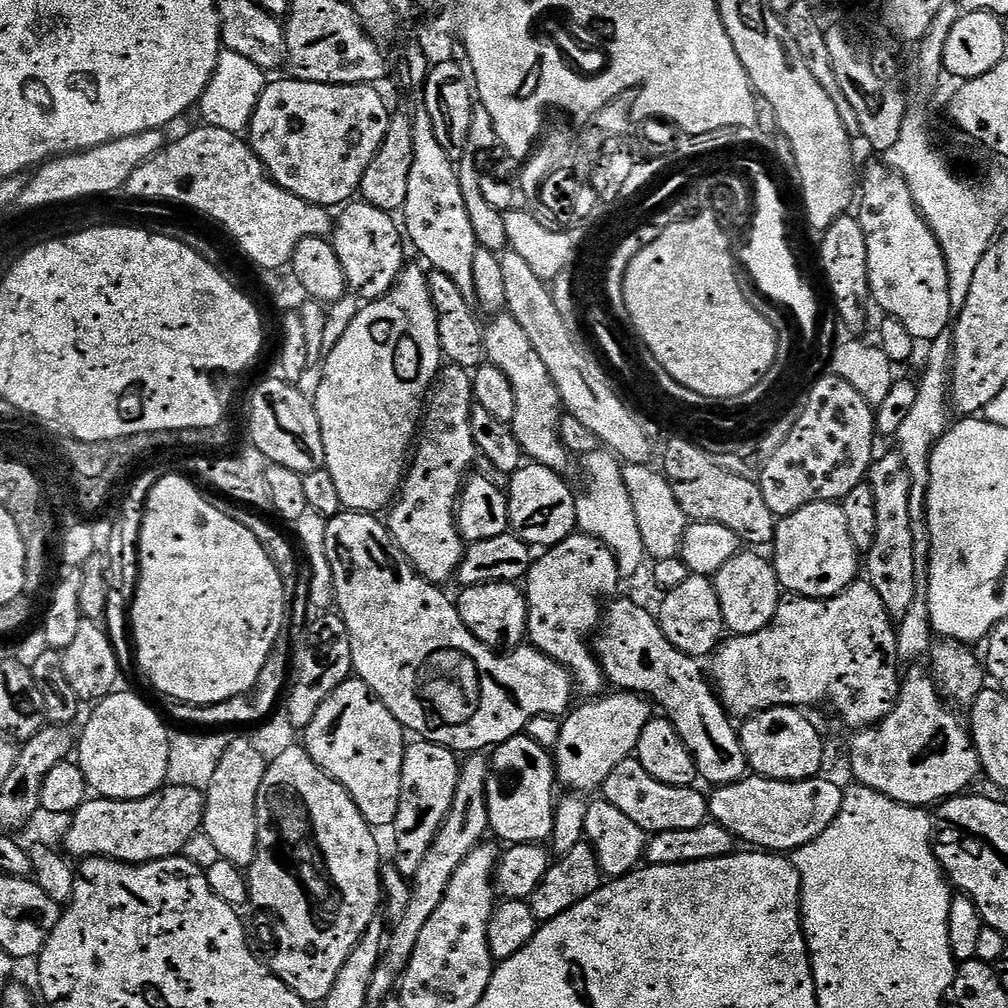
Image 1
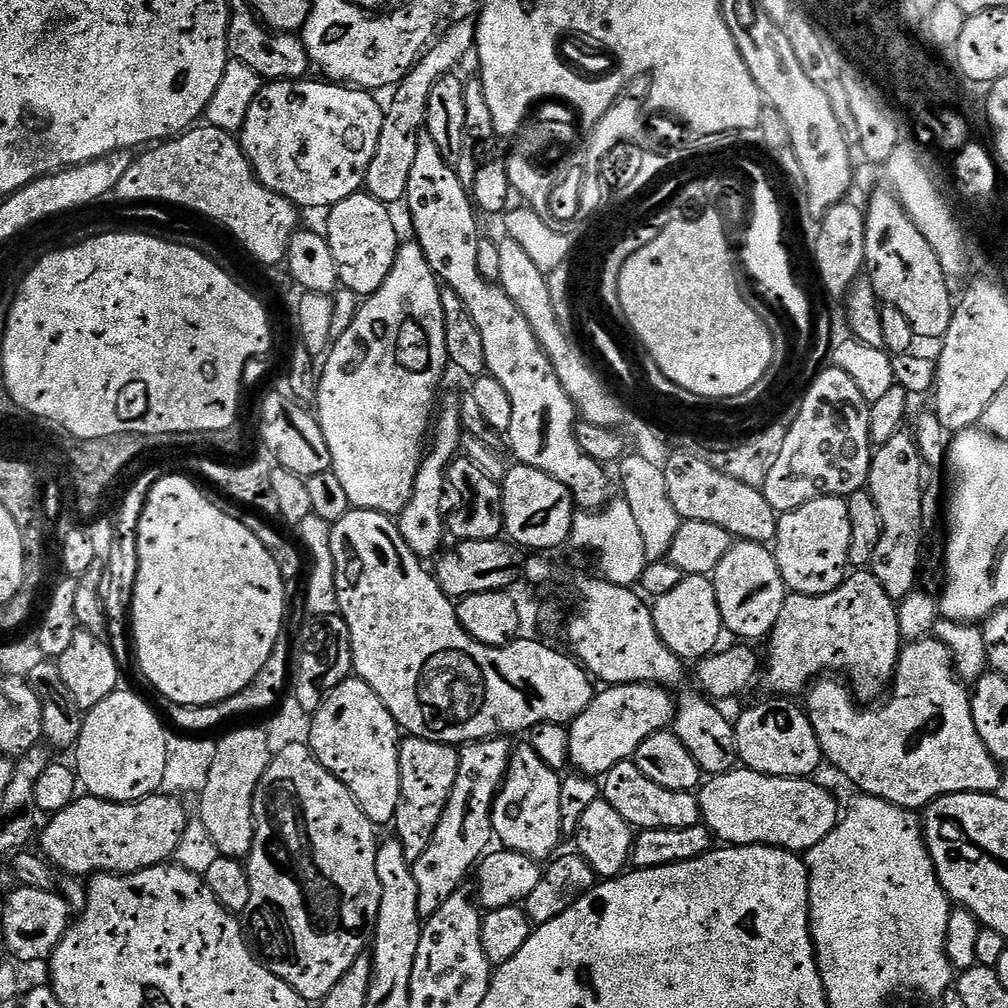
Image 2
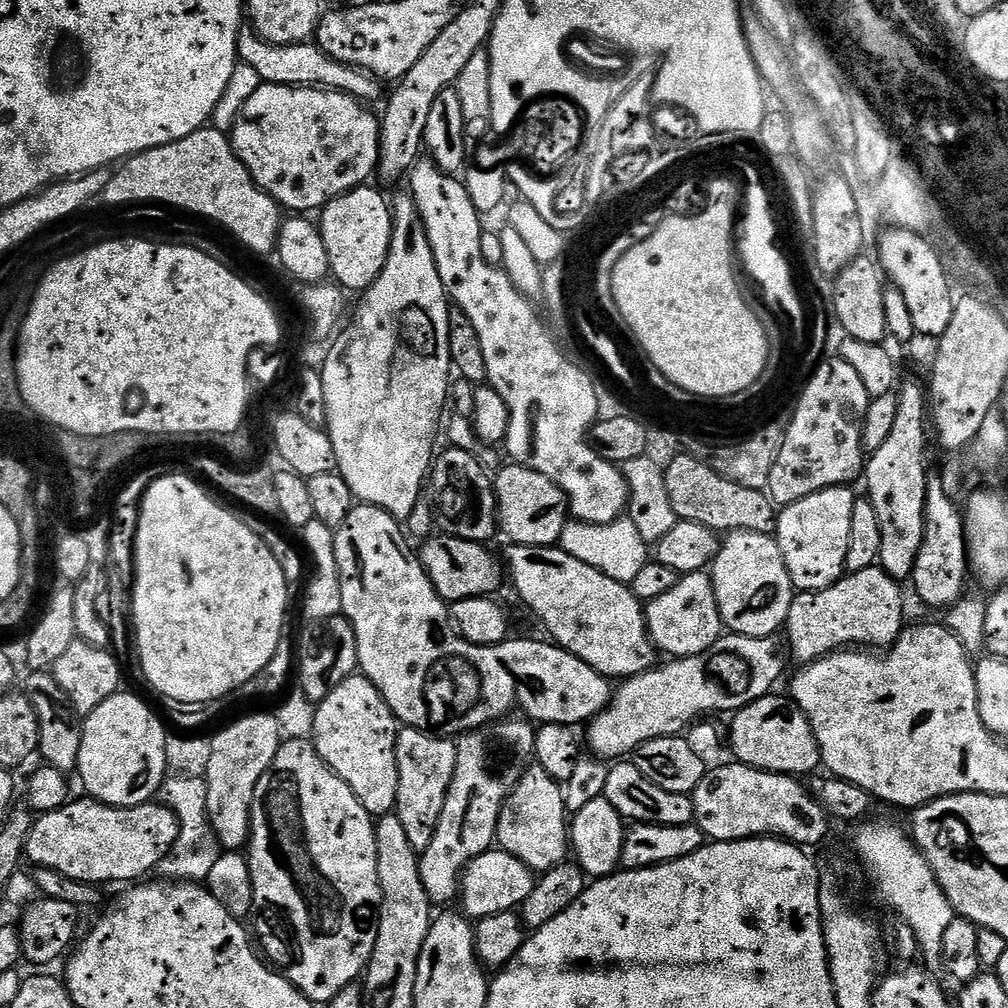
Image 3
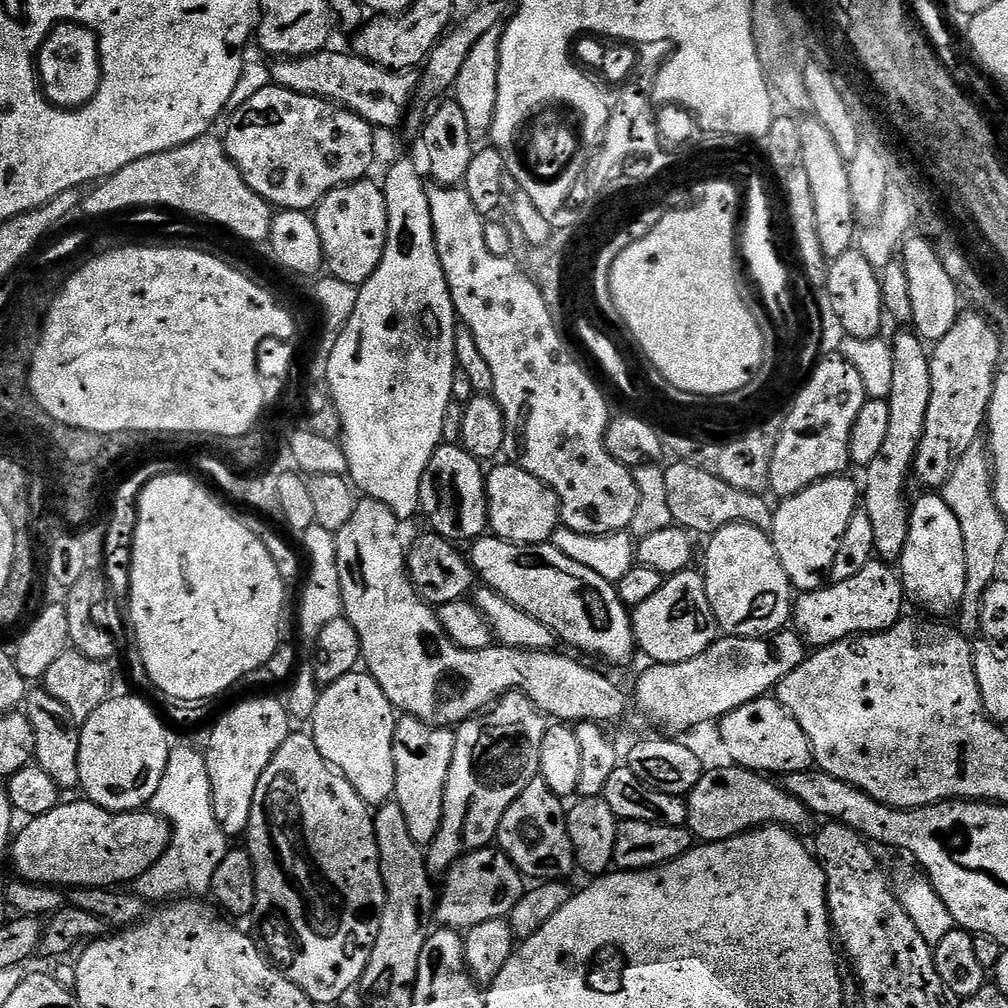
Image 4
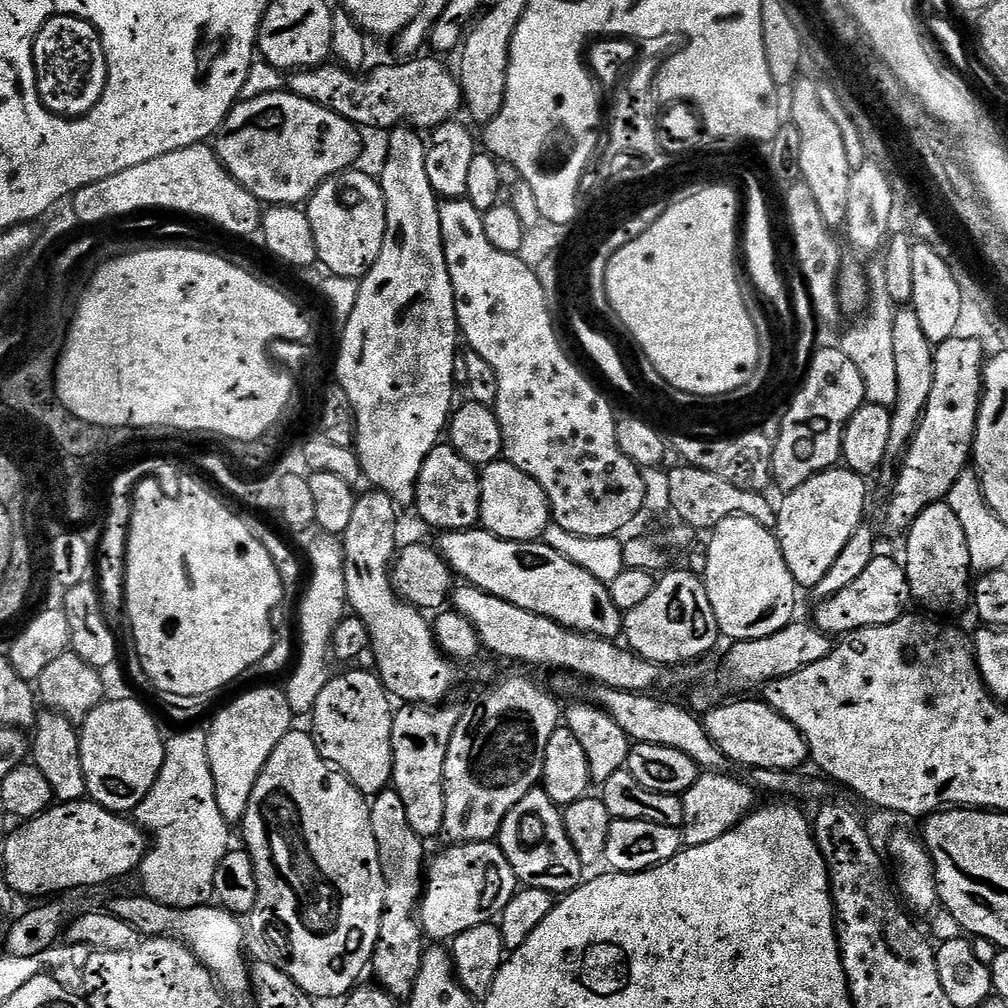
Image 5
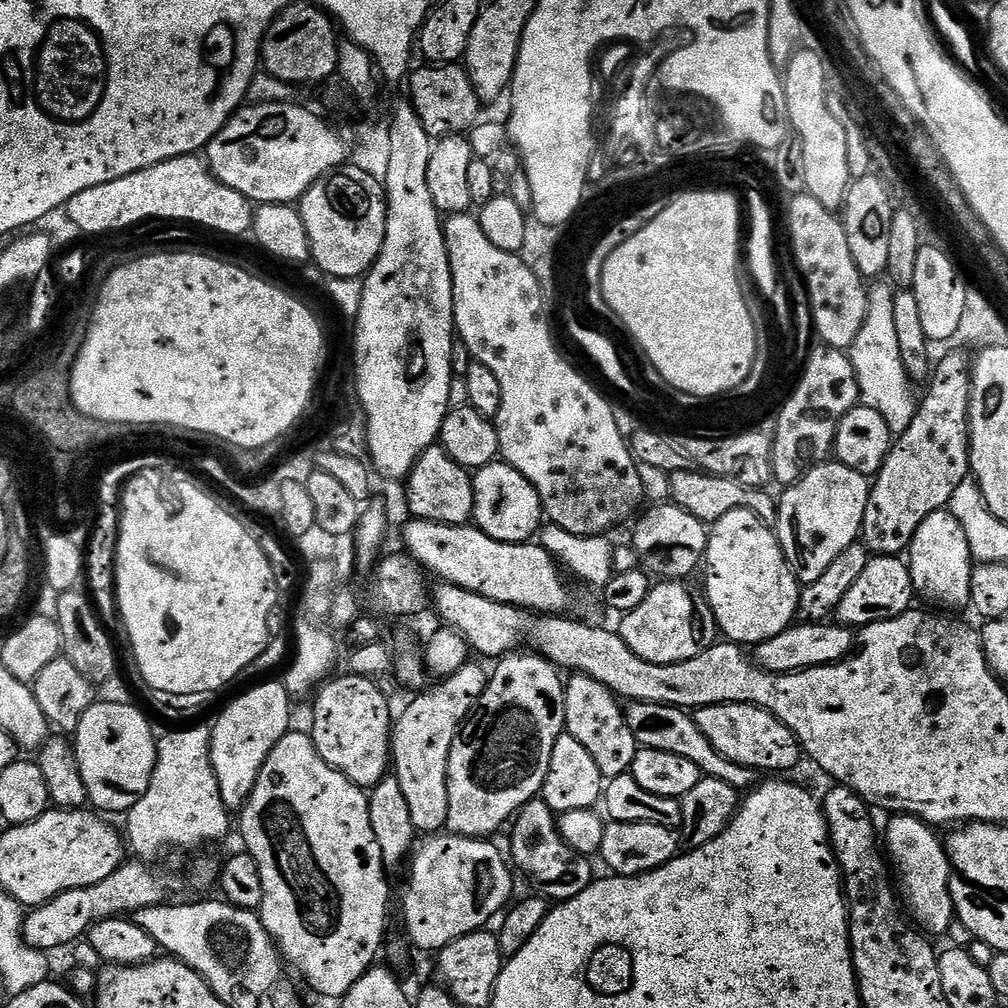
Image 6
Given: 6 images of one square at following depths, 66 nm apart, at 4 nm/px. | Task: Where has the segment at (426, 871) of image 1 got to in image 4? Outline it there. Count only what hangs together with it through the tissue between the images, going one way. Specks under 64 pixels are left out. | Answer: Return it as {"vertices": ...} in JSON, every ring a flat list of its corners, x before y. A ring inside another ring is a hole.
{"vertices":[[514,691,501,696,480,715,462,721,455,729,454,758,450,762,450,774,446,778,442,826,434,842,426,848,428,870,433,877,443,877,463,856,487,848,495,841,502,814,510,810,514,798,518,798,518,794,522,794,522,790,526,790,526,786,530,786,530,782,540,775,542,738,546,738,549,723,549,717,540,712,524,692]]}

